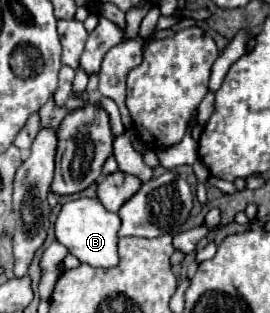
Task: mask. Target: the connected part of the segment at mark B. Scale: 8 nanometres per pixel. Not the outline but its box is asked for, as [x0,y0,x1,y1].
[56,198,120,268]

